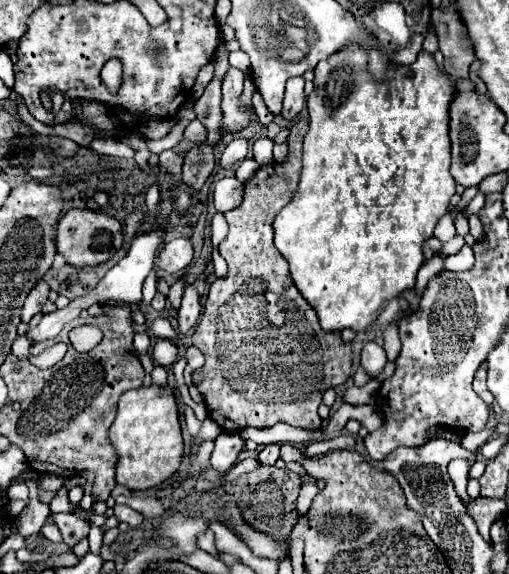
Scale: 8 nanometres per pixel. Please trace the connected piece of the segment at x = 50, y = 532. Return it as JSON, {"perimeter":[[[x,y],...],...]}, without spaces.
{"perimeter":[[[51,516],[47,517],[44,526],[41,528],[41,533],[50,541],[55,543],[63,542],[61,533],[58,527],[52,522]]]}

